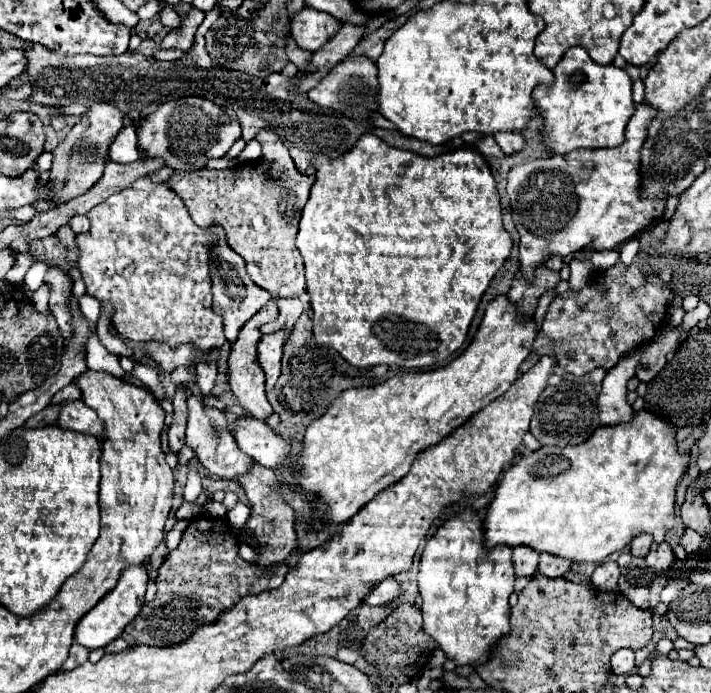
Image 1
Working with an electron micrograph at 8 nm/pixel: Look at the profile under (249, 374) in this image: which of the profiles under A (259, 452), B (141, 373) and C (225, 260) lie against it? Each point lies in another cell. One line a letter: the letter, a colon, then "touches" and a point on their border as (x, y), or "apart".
A: touches (255, 418)
B: apart
C: touches (250, 318)

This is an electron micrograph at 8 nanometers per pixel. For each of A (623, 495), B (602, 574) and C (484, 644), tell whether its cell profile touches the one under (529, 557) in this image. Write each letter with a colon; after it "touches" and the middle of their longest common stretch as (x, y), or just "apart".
A: touches (529, 546)
B: apart
C: touches (513, 563)

